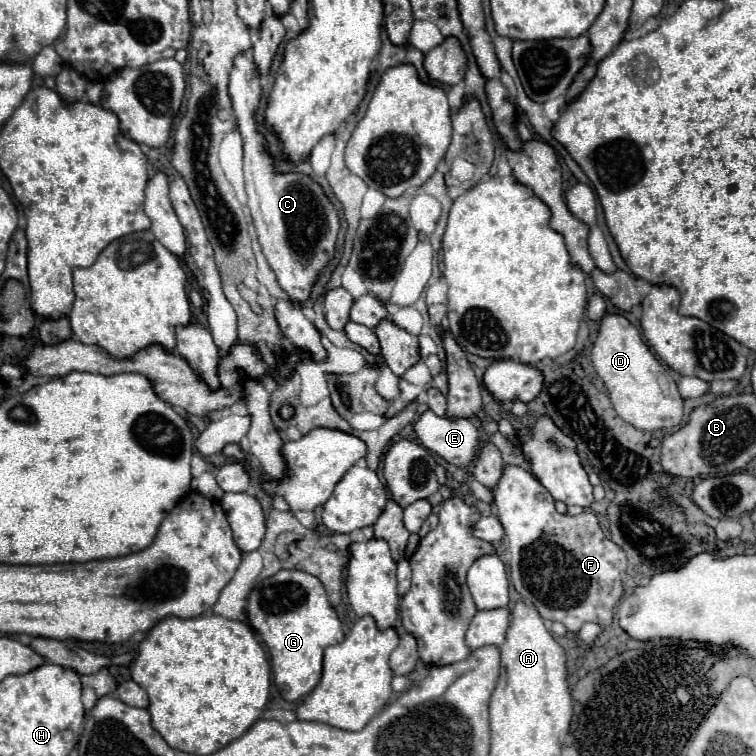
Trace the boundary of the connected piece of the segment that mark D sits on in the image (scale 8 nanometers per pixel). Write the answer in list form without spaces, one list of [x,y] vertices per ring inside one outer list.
[[[620,312],[604,314],[592,346],[592,364],[604,382],[614,410],[638,430],[672,430],[682,420],[682,396],[670,370],[650,352],[636,326]]]

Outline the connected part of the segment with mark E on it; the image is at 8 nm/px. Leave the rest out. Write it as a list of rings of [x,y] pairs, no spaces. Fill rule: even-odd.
[[[432,410],[420,414],[414,422],[418,440],[446,462],[454,466],[468,466],[478,450],[478,430],[466,418],[436,416]]]

